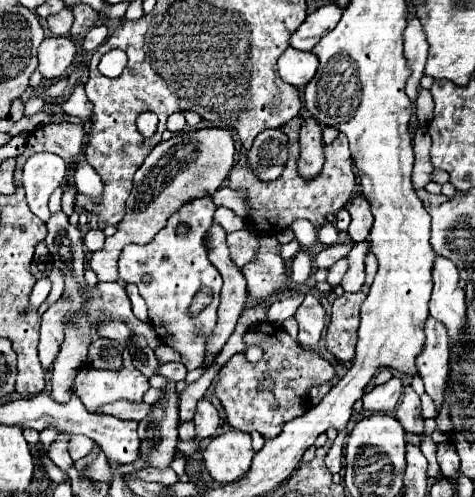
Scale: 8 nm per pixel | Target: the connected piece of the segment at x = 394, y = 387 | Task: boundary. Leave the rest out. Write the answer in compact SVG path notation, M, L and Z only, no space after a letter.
M391 378L387 384L375 386L363 396L363 410L369 414L375 412L393 412L401 394L401 378Z

